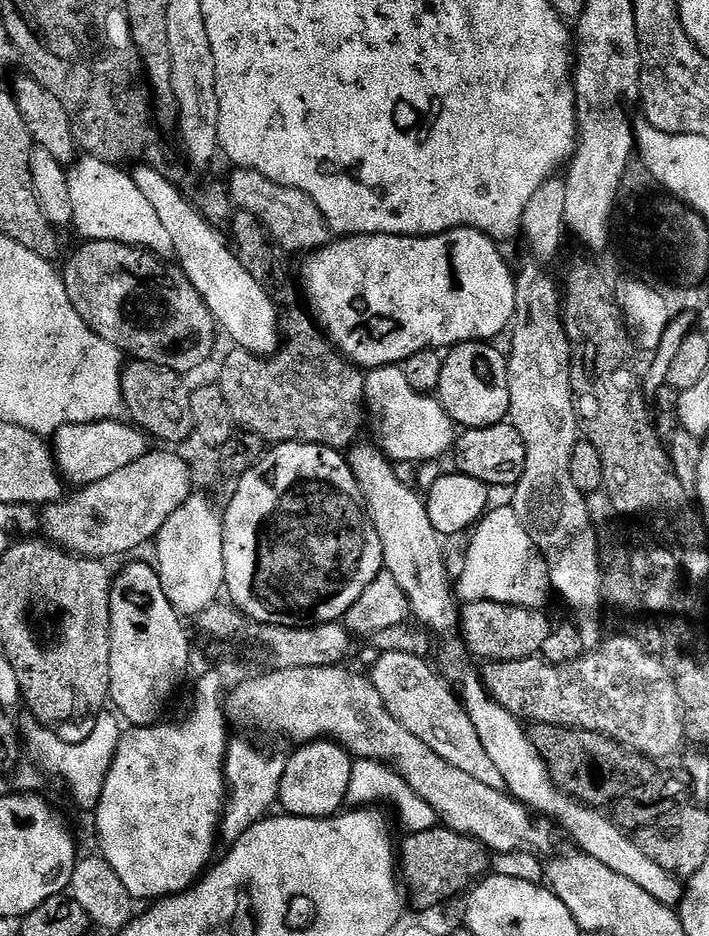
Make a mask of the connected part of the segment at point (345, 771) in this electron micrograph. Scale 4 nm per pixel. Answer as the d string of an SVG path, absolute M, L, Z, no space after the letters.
M313 740L310 744L299 745L292 757L284 760L284 773L280 783L279 807L287 815L301 816L302 818L314 818L315 820L327 820L329 816L337 815L345 807L350 790L350 770L353 757L338 744L331 740Z

